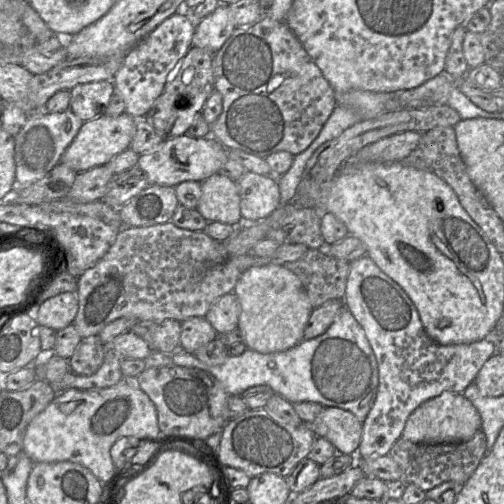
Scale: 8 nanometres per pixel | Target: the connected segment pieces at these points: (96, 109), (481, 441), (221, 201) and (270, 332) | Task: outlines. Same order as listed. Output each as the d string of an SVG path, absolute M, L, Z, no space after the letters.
M111 80L78 84L70 91L69 109L84 122L104 114L115 86Z
M478 431L471 439L460 443L424 444L413 443L400 437L388 455L399 465L402 480L414 484L425 492L447 481L462 486L474 473L483 457L488 453L486 436Z
M216 173L201 182L201 190L196 209L208 222L230 224L238 229L244 226L236 181Z
M285 265L250 267L238 279L233 292L240 304L238 328L248 349L263 354L281 352L304 339L304 329L314 308L300 279Z

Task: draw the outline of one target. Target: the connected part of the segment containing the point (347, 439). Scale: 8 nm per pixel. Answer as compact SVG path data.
M325 407L310 426L316 437L330 441L337 453L357 454L363 425L351 412L338 407Z

